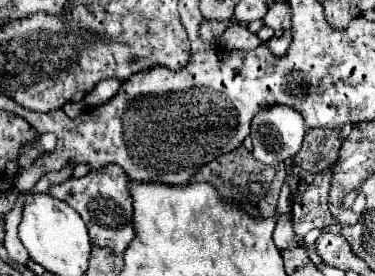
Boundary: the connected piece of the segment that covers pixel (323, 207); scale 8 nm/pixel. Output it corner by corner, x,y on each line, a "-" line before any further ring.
329,181
328,187
320,189
316,187
316,183
313,182
310,184
310,187
306,189
304,195
296,195
294,197
294,205
292,205
292,221
294,221
294,231
296,235
304,237
310,229
322,229
326,225
334,225
334,219
328,208
328,193
330,191
331,181

